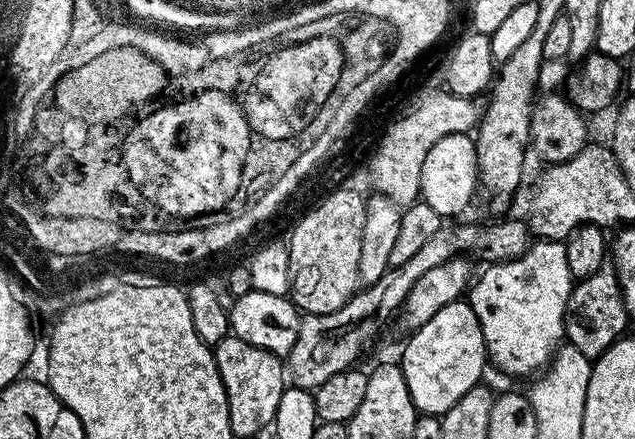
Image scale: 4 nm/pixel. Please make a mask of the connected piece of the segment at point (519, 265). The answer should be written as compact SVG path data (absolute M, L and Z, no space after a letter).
M535 241L524 256L511 262L495 262L485 268L487 270L473 283L468 301L476 312L476 320L480 320L480 332L484 336L489 361L493 365L495 362L504 373L511 374L514 378L522 378L525 374L537 375L539 371L549 366L550 359L558 351L566 332L564 312L568 304L572 279L565 241Z

